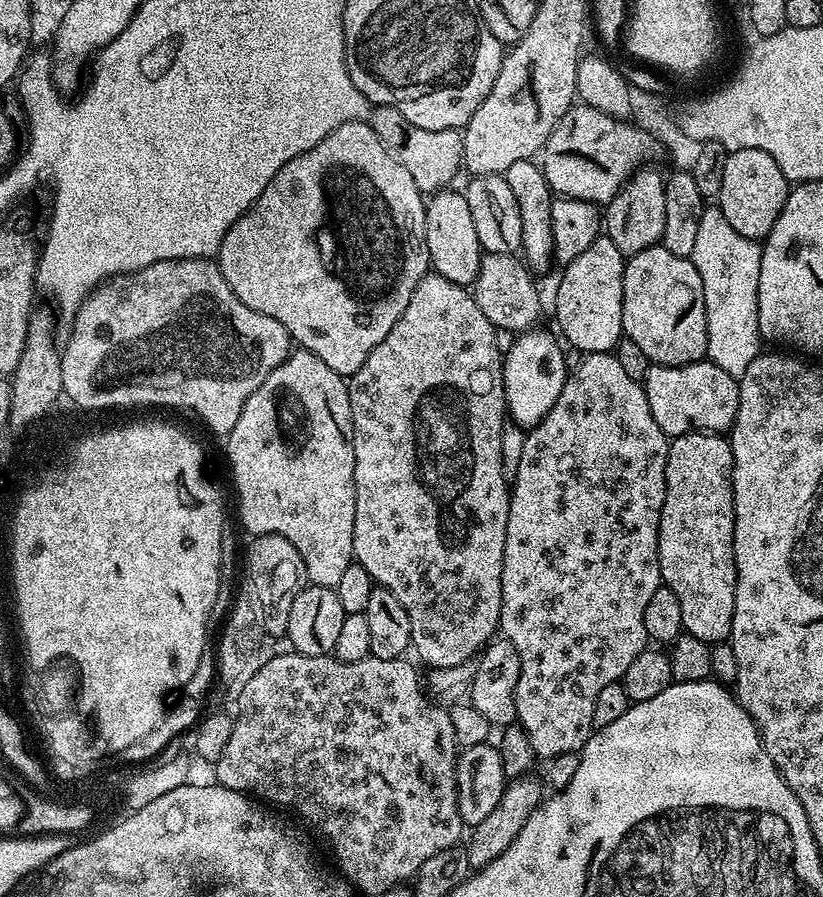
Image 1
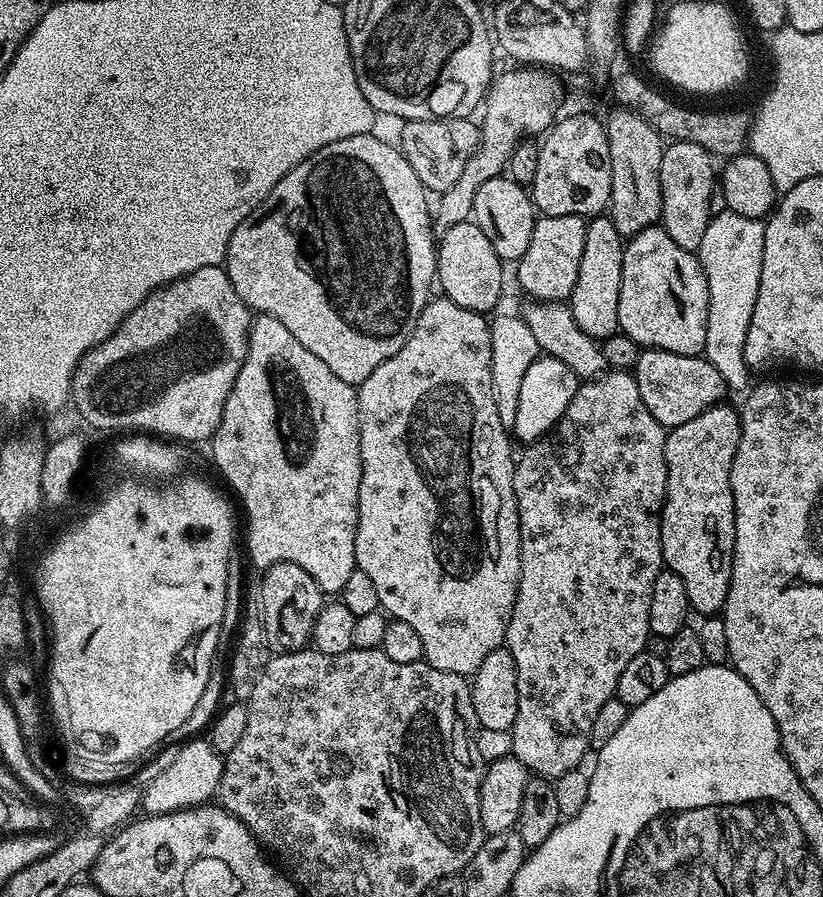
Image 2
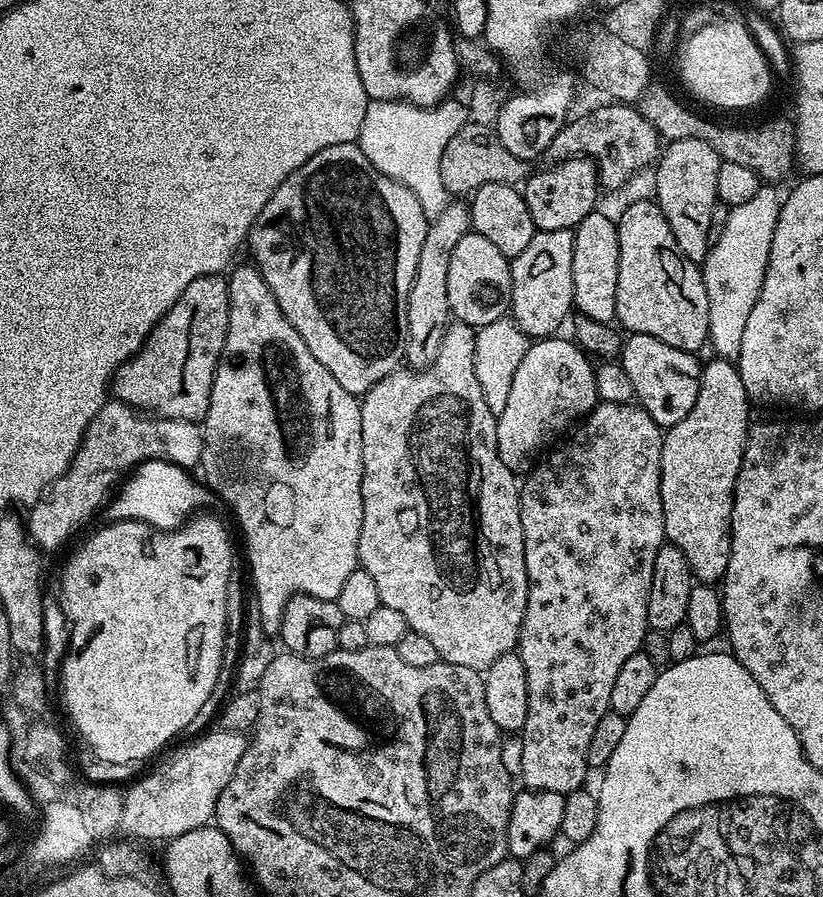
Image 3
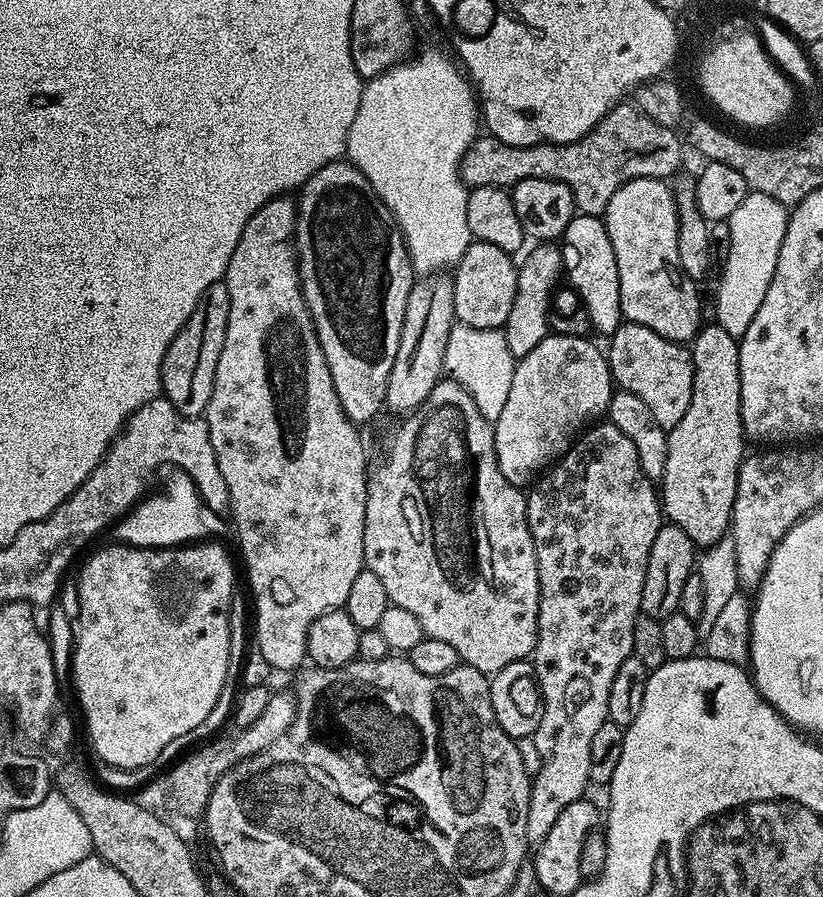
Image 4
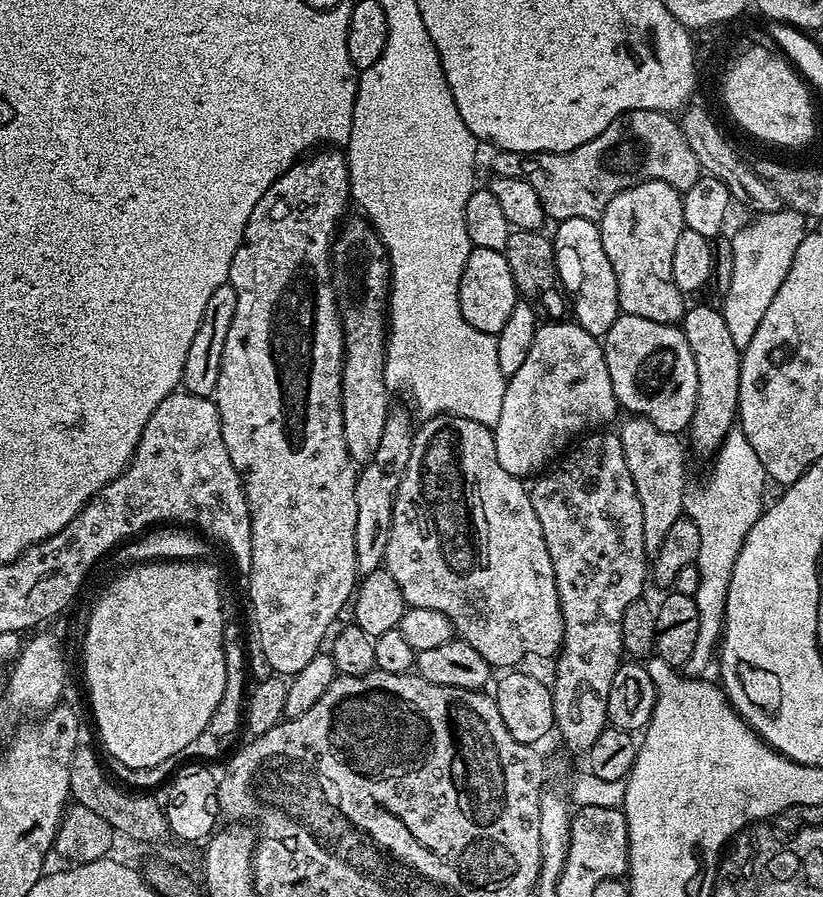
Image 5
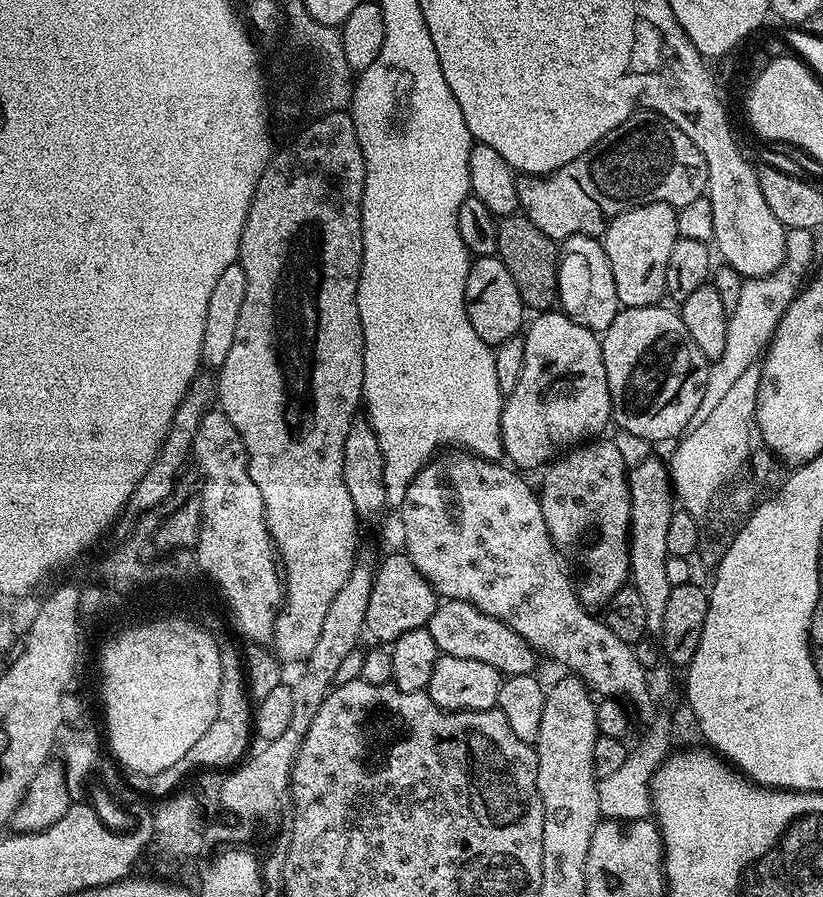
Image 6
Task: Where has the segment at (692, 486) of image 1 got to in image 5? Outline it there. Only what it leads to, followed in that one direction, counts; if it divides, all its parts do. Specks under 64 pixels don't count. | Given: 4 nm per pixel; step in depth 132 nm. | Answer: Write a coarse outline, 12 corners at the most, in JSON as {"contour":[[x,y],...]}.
{"contour":[[696,304],[682,321],[698,366],[686,429],[715,453],[733,431],[740,357],[719,307]]}

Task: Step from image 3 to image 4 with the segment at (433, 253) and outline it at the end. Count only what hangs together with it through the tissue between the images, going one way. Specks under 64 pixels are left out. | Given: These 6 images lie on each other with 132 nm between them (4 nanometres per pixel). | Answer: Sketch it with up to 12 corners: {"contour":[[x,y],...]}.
{"contour":[[448,274],[417,279],[386,382],[387,411],[411,414],[445,375]]}

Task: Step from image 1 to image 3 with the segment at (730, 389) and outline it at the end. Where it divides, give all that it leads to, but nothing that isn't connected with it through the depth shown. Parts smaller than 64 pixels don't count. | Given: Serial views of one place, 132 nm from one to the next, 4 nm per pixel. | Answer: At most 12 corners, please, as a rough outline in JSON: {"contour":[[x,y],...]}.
{"contour":[[650,334],[618,362],[636,400],[667,430],[690,414],[702,364]]}

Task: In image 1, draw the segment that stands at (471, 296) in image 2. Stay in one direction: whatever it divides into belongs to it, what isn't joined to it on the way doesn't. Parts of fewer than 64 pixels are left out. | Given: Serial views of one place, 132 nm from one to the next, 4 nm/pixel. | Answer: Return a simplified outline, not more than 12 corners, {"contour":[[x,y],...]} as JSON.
{"contour":[[463,191],[424,210],[431,271],[475,285],[482,249]]}

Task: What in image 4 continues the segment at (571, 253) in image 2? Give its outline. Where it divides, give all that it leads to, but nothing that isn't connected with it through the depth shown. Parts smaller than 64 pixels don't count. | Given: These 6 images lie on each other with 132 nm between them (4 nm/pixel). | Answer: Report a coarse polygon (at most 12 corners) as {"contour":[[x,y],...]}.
{"contour":[[540,242],[516,269],[502,329],[510,354],[550,335],[562,252]]}

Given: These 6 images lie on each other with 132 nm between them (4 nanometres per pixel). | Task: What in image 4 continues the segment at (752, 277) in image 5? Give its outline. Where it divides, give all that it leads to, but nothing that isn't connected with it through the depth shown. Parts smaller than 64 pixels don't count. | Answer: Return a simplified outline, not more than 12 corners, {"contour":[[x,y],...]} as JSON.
{"contour":[[749,191],[727,220],[715,323],[750,330],[789,209]]}

